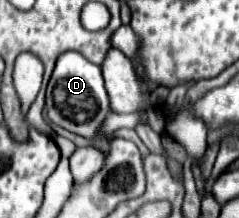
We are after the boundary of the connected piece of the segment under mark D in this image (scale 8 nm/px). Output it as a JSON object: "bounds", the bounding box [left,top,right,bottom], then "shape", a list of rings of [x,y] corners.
{"bounds":[46,51,110,137],"shape":[[[76,51],[62,53],[56,61],[54,73],[46,89],[46,113],[50,121],[76,135],[96,137],[96,129],[106,119],[108,111],[110,111],[110,103],[108,103],[108,95],[104,89],[100,67],[90,63],[84,55]]]}

